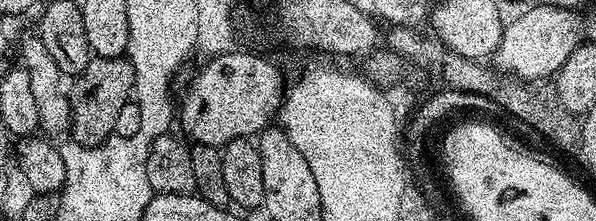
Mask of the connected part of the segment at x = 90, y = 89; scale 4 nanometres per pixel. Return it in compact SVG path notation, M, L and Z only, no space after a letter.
M96 56L77 80L76 89L70 92L70 136L77 144L93 148L117 131L118 114L134 96L136 74L132 61L124 56Z

